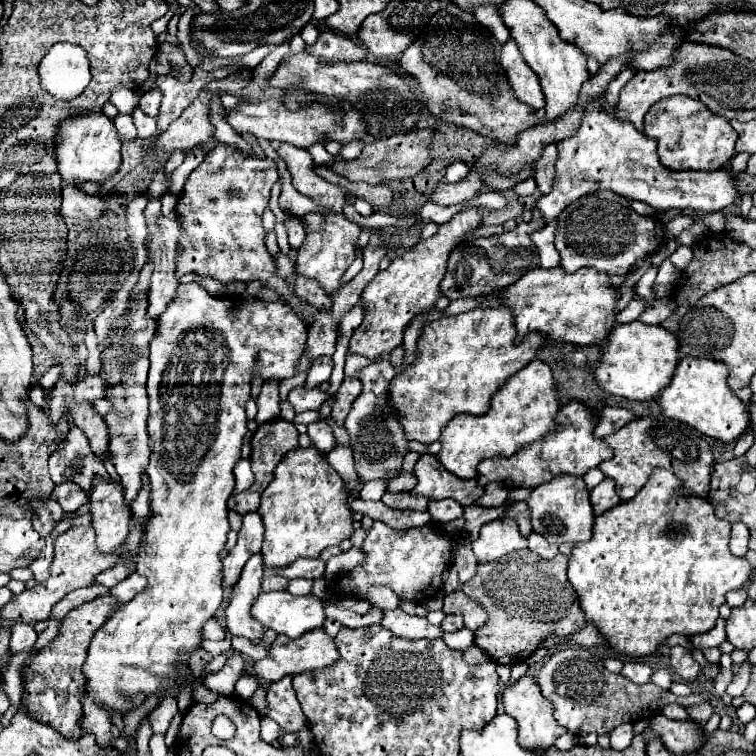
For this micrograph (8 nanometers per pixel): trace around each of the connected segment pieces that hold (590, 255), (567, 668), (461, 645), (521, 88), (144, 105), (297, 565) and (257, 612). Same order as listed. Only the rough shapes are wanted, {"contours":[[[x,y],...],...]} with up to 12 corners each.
{"contours":[[[600,192],[558,214],[566,272],[624,276],[664,240],[660,220]],[[584,648],[554,652],[538,674],[574,736],[610,734],[678,698],[608,672]],[[462,628],[454,634],[442,634],[452,650],[466,650],[474,644],[474,632]],[[518,44],[502,46],[500,62],[514,96],[534,110],[544,108],[542,88]],[[148,90],[140,96],[140,110],[158,116],[162,92]],[[298,558],[288,566],[274,568],[286,578],[324,576],[326,562]],[[262,592],[252,616],[288,638],[322,628],[316,596]]]}

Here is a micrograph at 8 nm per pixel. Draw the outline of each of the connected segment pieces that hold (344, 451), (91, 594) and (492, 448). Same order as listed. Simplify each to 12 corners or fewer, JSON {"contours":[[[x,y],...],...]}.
{"contours":[[[336,444],[326,460],[344,478],[350,496],[360,492],[352,450]],[[104,586],[70,592],[54,606],[52,618],[62,622],[70,610],[108,594]],[[532,360],[488,414],[458,414],[438,460],[474,478],[556,430],[552,368]]]}

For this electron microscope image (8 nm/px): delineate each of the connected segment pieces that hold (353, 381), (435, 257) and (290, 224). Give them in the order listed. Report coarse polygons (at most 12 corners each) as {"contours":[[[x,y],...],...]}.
{"contours":[[[344,378],[332,404],[332,418],[342,424],[362,392],[358,378]],[[474,206],[392,260],[360,296],[348,352],[374,360],[440,298],[448,256]],[[296,218],[287,220],[288,242],[298,250],[306,236]]]}

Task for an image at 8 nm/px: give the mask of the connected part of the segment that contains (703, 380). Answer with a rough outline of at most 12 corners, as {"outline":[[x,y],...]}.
{"outline":[[682,358],[662,390],[662,414],[736,442],[748,406],[728,388],[728,366]]}

